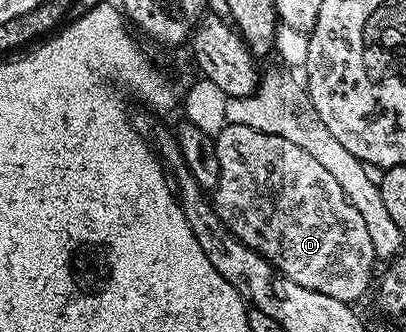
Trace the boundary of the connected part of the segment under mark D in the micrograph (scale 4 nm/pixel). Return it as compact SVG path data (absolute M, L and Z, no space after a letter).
M227 123L218 136L214 138L215 150L217 151L217 163L221 165L221 177L217 187L213 191L213 208L224 223L227 229L236 237L242 245L248 245L253 251L257 251L268 263L279 270L282 276L293 279L293 283L301 283L301 287L309 287L309 291L321 291L321 295L330 295L332 299L341 299L348 303L355 303L358 297L363 297L367 293L367 288L372 288L371 272L375 269L377 258L373 251L373 243L369 239L369 230L365 228L365 222L361 220L361 214L357 212L357 207L345 199L345 191L341 191L341 183L309 155L309 151L301 151L297 143L289 143L289 139L281 139L281 135L269 135L257 131L253 127L244 125L232 125Z

